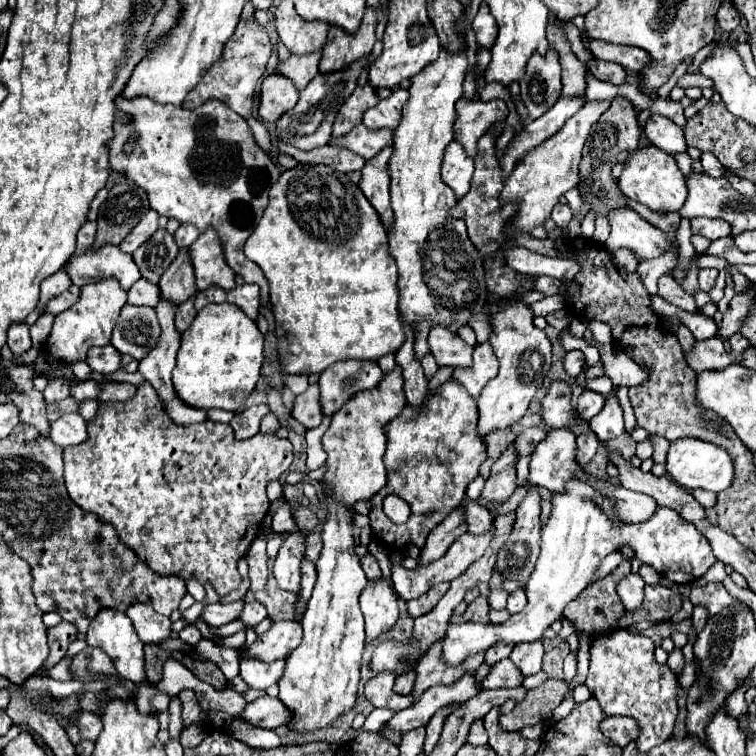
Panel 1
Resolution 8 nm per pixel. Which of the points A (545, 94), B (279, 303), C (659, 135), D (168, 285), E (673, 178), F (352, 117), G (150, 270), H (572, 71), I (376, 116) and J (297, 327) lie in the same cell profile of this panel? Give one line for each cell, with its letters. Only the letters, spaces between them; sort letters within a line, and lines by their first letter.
A
B J
C
D
E
F
G
H
I

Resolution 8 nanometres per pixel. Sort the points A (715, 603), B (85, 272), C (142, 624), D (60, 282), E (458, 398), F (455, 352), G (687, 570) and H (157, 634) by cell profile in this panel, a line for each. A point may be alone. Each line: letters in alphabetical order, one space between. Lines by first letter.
A
B
C H
D
E
F
G

